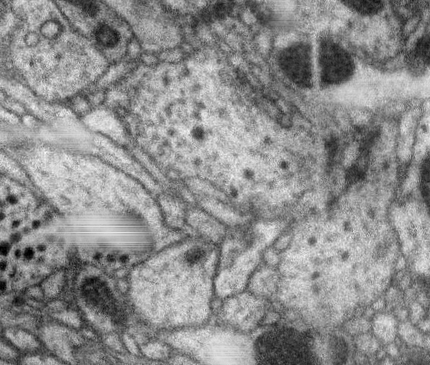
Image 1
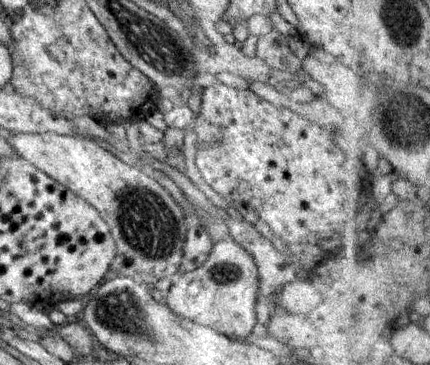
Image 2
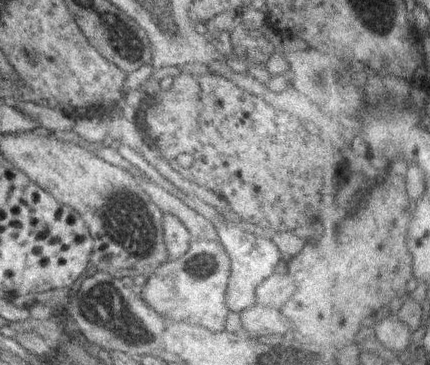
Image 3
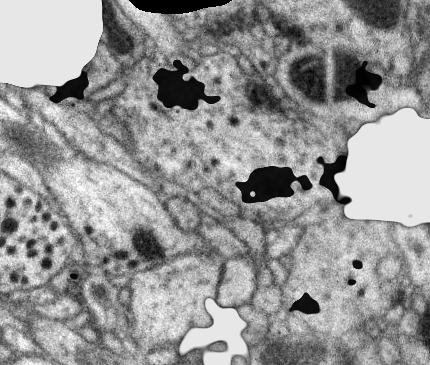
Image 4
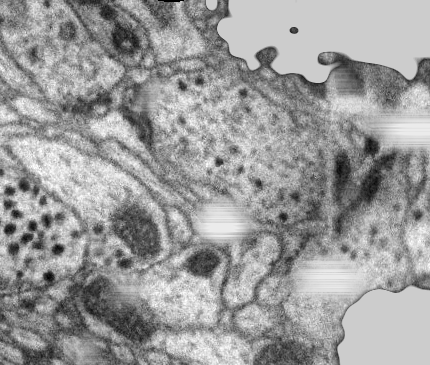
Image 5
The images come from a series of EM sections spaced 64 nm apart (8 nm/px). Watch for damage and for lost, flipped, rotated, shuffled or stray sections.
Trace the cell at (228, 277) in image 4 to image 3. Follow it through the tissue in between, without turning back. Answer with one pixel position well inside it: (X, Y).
(253, 259)

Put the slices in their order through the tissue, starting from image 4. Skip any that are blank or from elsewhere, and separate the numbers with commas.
4, 1, 5, 3, 2

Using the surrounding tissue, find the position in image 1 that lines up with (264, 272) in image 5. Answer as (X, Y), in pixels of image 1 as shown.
(257, 261)

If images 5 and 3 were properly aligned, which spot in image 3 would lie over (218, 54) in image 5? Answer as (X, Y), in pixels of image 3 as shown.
(216, 58)

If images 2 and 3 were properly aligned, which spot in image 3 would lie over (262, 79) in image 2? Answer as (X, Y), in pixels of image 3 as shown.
(236, 69)

